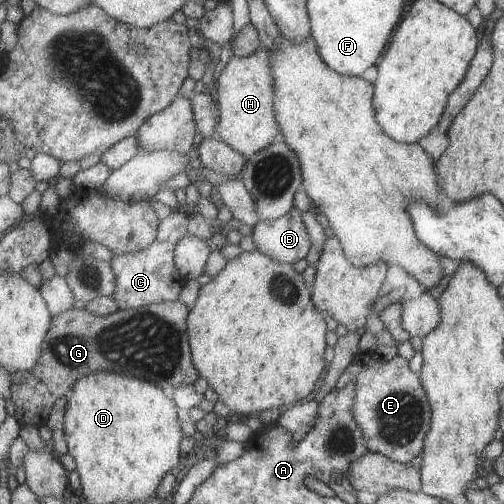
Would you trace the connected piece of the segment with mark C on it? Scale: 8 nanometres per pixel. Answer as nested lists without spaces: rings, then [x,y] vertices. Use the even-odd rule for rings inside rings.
[[[174,210],[161,219],[156,241],[151,246],[136,253],[113,255],[111,263],[117,283],[113,298],[120,304],[121,309],[136,309],[153,303],[177,301],[186,278],[176,265],[176,246],[189,234],[189,217]]]

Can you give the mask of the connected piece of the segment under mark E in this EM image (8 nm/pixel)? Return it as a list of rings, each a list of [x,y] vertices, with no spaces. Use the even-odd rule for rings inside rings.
[[[375,350],[365,351],[355,359],[341,375],[341,380],[349,384],[357,382],[358,389],[354,415],[359,426],[368,438],[368,447],[373,453],[383,453],[394,461],[409,463],[420,461],[423,457],[425,439],[432,429],[432,404],[422,383],[421,373],[409,368],[409,360],[397,355],[390,361],[375,353]]]

